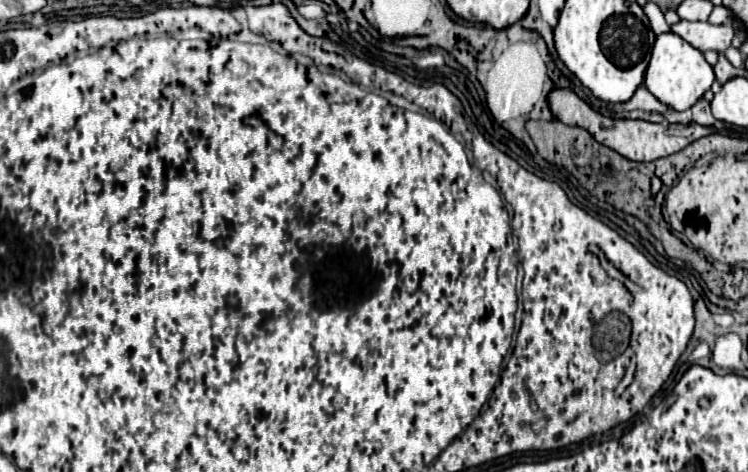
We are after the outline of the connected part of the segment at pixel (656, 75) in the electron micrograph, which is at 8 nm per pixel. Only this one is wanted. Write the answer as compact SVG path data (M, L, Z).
M671 31L657 35L657 41L651 51L651 61L645 71L645 85L661 103L677 111L685 111L699 97L703 97L703 93L711 87L713 81L715 81L715 73L699 49L695 49L693 45L689 45Z

